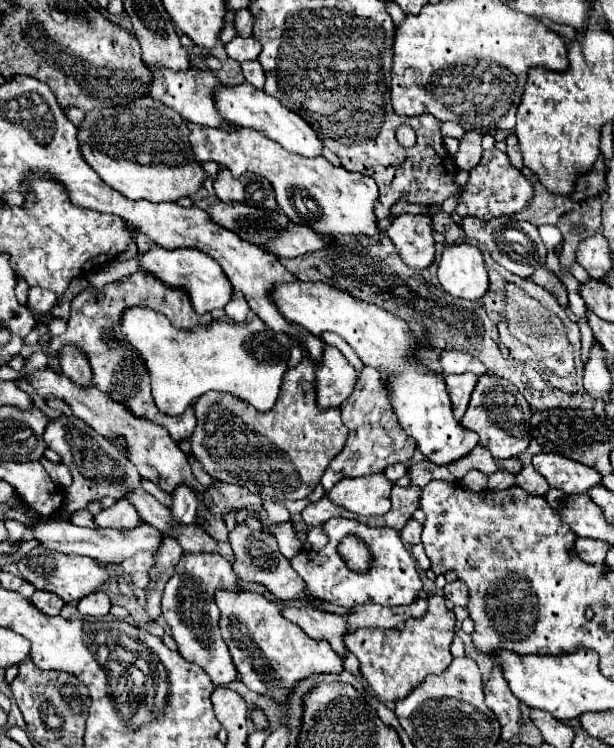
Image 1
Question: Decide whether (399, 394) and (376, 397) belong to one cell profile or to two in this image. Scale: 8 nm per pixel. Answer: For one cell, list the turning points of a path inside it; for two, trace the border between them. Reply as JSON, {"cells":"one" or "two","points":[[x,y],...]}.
{"cells":"two","points":[[365,366],[373,367],[381,373],[390,403],[394,408],[395,414],[398,416],[400,425],[407,433]]}

